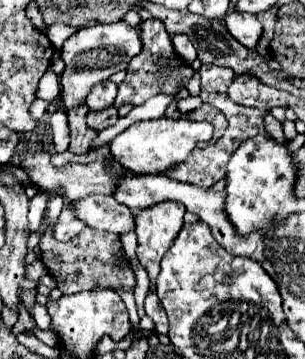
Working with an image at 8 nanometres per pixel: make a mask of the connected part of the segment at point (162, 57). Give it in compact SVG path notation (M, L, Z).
M151 18L147 22L141 22L139 28L143 30L143 50L131 60L131 66L127 68L127 78L119 84L119 94L115 100L117 108L121 108L125 102L143 104L157 94L177 94L179 84L183 84L183 62L175 58L171 38L163 30L163 24L157 18Z

